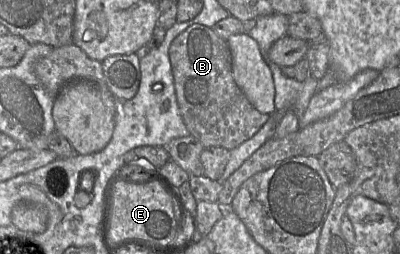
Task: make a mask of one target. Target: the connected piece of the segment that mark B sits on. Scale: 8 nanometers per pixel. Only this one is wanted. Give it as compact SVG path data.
M192 24L169 47L177 103L189 133L205 147L235 149L257 133L270 118L259 112L236 84L227 42L210 27Z

